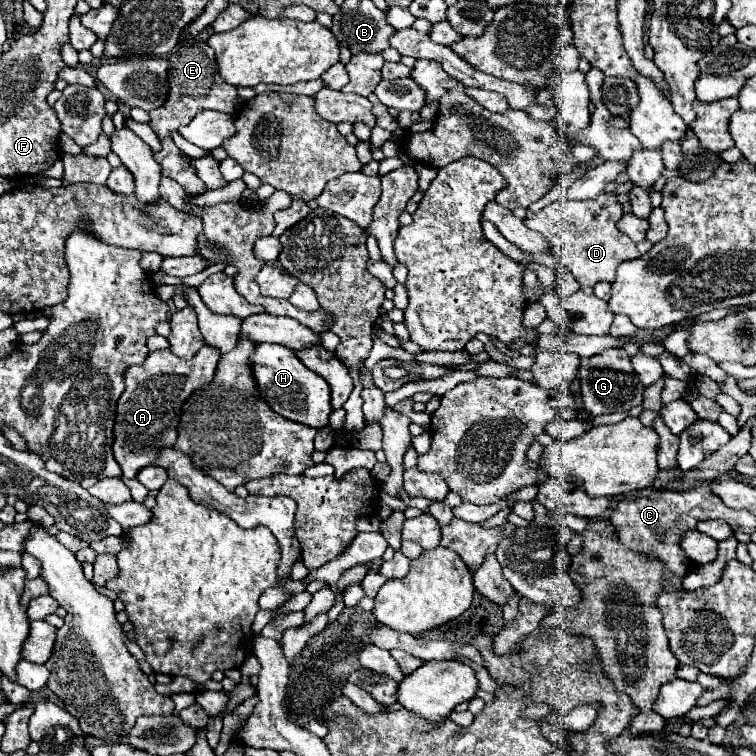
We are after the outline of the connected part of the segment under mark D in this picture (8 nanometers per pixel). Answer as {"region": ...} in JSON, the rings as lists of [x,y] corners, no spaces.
{"region":[[[602,191],[596,199],[580,203],[552,203],[534,213],[534,217],[526,217],[524,225],[550,241],[552,255],[572,271],[580,287],[594,287],[600,281],[612,283],[616,279],[616,267],[622,261],[640,257],[632,239],[618,231],[616,223],[620,217],[622,205],[618,205],[618,197]]]}

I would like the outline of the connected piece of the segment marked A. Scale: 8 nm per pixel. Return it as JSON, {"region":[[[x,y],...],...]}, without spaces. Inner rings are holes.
{"region":[[[212,347],[200,349],[190,361],[180,361],[168,349],[148,355],[144,365],[130,367],[126,371],[126,389],[120,397],[114,427],[114,455],[122,467],[122,477],[134,479],[136,473],[150,465],[160,447],[172,447],[176,443],[176,427],[180,421],[180,407],[192,395],[192,391],[206,387],[212,381],[220,351]]]}

